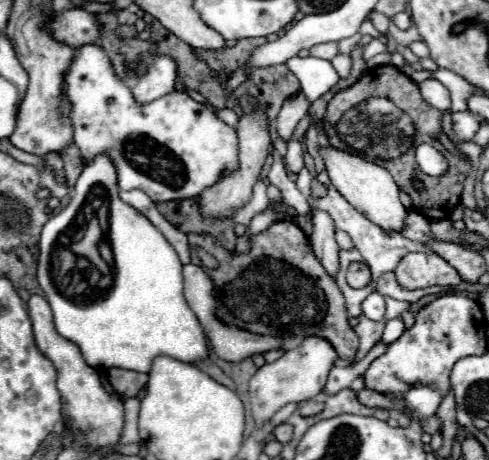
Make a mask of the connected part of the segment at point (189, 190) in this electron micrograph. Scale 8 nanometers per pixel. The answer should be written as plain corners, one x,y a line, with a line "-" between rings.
86,45
76,51
66,75
66,95
72,103
72,125
76,131
74,143
80,147
82,157
90,161
98,153
108,153
116,163
118,185
124,191
142,189
156,203
192,199
216,185
224,173
238,169
238,135
234,127
220,121
208,105
194,101
184,91
172,91
148,105
138,105
130,89
116,77
108,55
98,45

